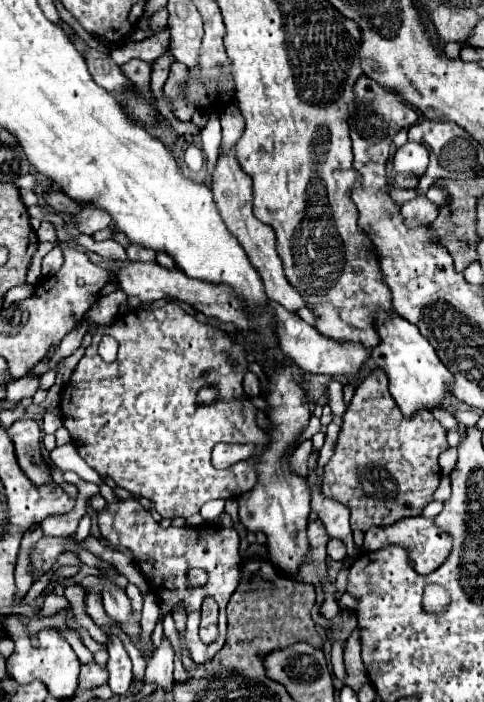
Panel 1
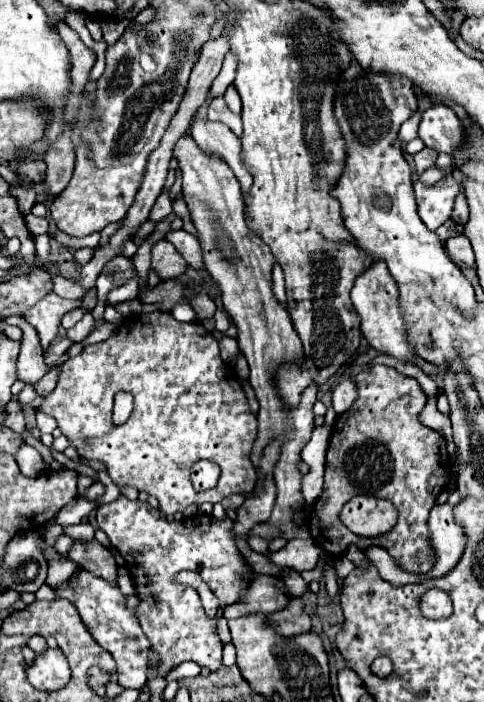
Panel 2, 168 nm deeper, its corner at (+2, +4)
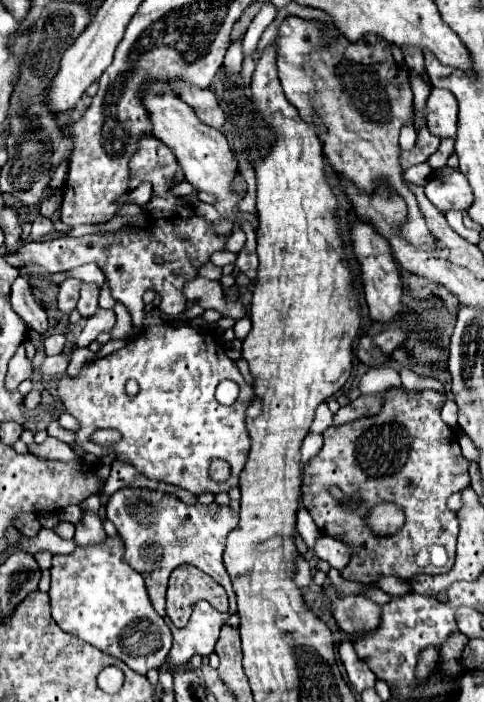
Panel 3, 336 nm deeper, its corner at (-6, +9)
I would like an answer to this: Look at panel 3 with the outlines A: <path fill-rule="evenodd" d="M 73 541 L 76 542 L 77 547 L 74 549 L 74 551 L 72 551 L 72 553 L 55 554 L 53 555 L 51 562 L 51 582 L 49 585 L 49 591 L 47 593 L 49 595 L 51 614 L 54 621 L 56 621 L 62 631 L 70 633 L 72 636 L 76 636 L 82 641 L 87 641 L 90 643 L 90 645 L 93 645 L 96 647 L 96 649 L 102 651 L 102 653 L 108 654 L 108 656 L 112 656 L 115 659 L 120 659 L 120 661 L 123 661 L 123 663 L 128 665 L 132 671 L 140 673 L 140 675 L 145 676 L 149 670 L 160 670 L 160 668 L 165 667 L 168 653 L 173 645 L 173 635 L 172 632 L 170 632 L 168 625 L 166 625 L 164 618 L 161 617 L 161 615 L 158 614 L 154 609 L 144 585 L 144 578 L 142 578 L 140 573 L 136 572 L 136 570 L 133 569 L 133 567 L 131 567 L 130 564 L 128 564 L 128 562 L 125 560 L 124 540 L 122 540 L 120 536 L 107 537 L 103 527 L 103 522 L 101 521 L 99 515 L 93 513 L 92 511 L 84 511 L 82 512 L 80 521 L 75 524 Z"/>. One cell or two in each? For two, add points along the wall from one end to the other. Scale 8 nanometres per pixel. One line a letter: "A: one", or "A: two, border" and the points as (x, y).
A: two, border (106, 536), (96, 544), (77, 546)

